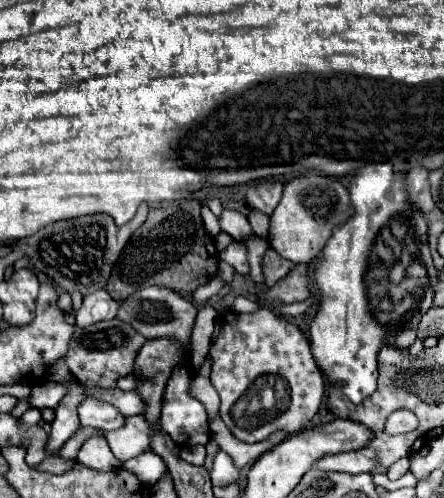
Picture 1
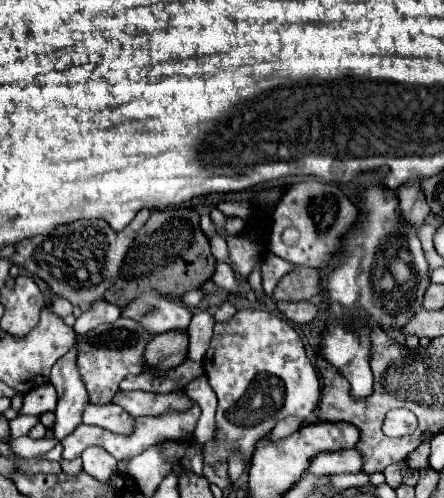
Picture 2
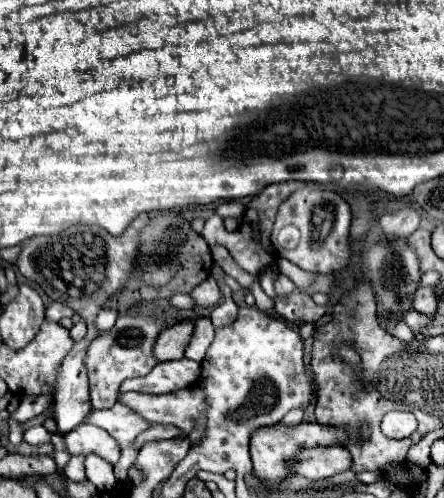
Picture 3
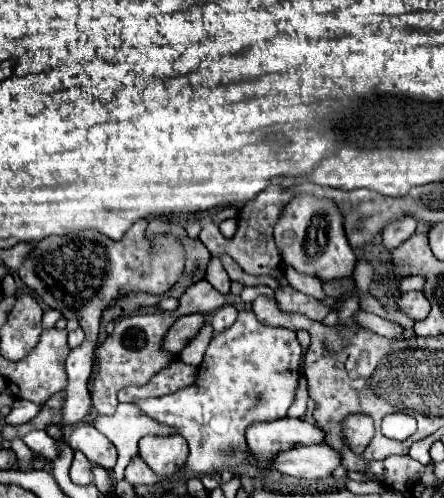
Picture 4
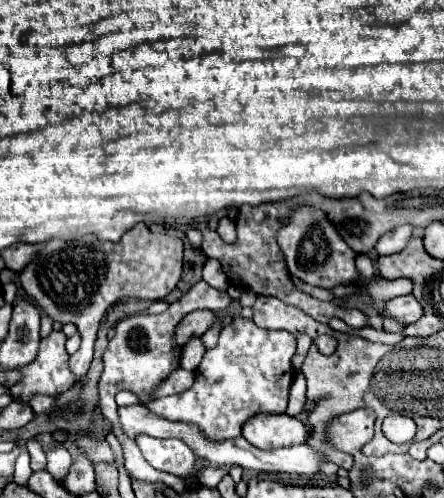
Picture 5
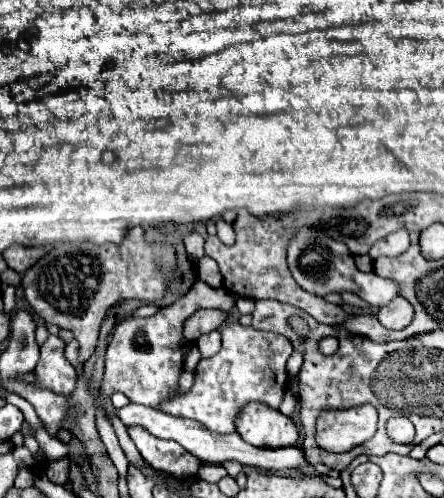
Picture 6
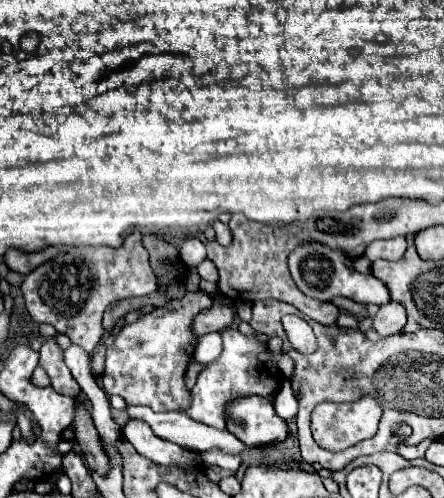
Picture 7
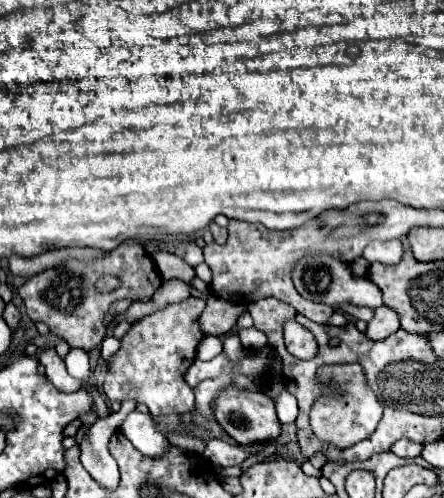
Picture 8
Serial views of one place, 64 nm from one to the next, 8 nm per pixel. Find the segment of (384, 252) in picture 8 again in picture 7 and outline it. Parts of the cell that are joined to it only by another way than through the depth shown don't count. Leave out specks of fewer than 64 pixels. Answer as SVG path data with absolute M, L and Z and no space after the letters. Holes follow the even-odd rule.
M396 236L396 238L390 238L390 240L376 240L372 242L364 256L368 260L378 260L378 258L384 258L384 260L400 260L400 256L406 252L406 238L404 236Z

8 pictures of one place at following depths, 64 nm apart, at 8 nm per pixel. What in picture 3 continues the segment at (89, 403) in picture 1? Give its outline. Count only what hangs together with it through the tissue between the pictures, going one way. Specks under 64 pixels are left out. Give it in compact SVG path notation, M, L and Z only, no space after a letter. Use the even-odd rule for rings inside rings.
M118 402L112 408L106 408L106 410L92 410L88 414L86 422L108 430L108 434L112 434L118 440L118 444L122 448L122 458L116 462L114 474L116 474L116 480L124 482L128 478L128 470L134 464L136 454L138 454L132 448L132 440L148 428L148 422L142 420L130 408L126 408L124 404L118 404Z

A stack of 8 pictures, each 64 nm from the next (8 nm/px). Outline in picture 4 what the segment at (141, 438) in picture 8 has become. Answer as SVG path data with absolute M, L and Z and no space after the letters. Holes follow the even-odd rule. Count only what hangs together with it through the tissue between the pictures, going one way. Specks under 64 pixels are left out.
M180 434L144 436L140 440L140 458L160 478L170 478L188 458L188 442Z

